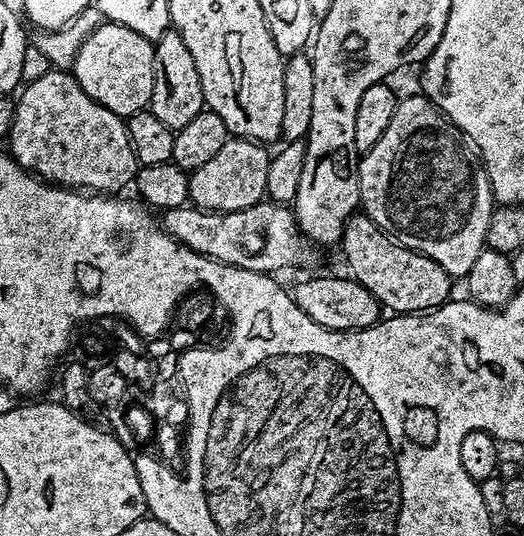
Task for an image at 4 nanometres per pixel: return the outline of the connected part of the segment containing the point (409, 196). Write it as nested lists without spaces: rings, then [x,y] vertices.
[[[403,95],[399,99],[396,106],[396,114],[392,114],[392,122],[388,122],[388,130],[384,130],[380,142],[376,142],[376,146],[368,149],[359,159],[358,185],[360,186],[360,208],[369,220],[376,222],[376,226],[380,231],[392,237],[400,246],[432,258],[432,262],[436,262],[451,278],[464,278],[468,274],[468,270],[472,270],[472,262],[476,262],[476,258],[482,253],[483,248],[486,247],[488,222],[492,218],[496,207],[494,191],[490,188],[490,179],[477,151],[467,143],[462,135],[462,131],[452,121],[447,120],[438,111],[437,106],[426,99],[425,95],[417,95]]]

